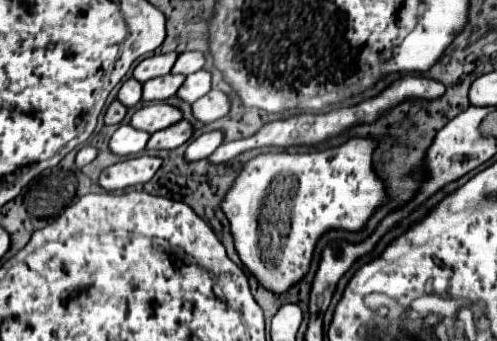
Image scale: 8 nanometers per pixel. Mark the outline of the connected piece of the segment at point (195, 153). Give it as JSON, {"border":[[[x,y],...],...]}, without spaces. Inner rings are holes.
{"border":[[[214,130],[214,132],[204,132],[200,134],[196,140],[192,140],[184,152],[184,160],[186,162],[198,162],[208,158],[218,146],[222,144],[222,132]]]}

